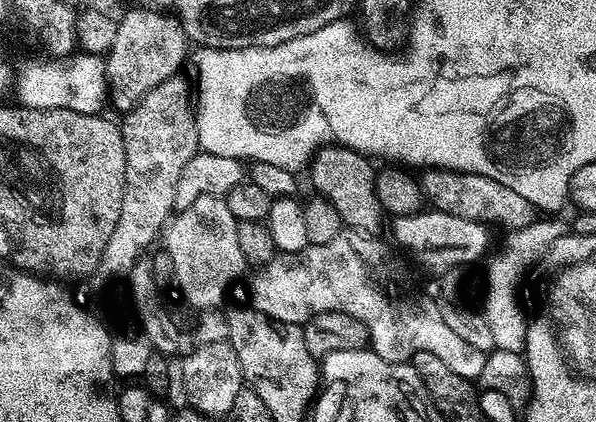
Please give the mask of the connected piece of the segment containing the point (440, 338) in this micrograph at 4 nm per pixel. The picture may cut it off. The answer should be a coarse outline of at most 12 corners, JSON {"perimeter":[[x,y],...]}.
{"perimeter":[[380,237],[277,253],[251,306],[303,325],[331,311],[362,321],[391,363],[434,353],[479,380],[486,352],[441,304],[400,287]]}

